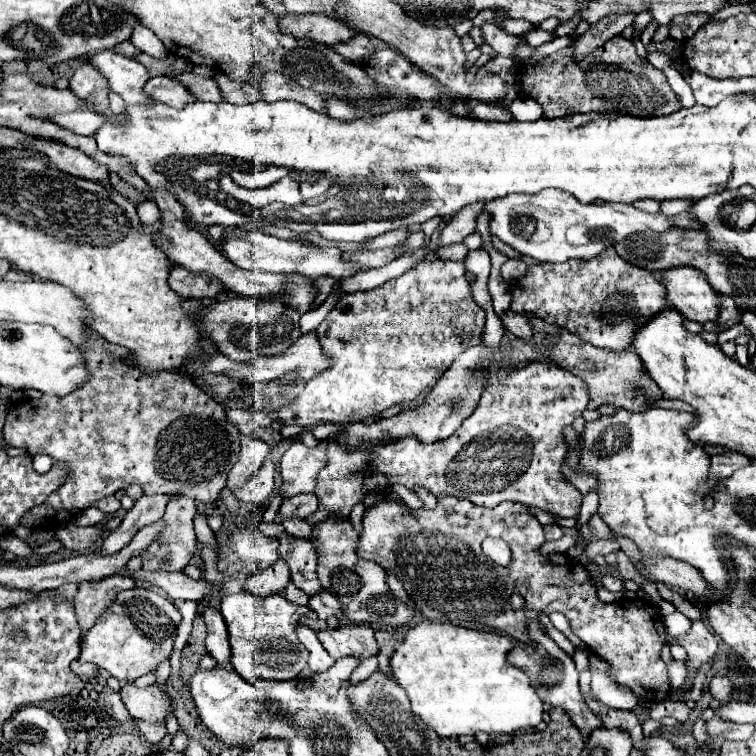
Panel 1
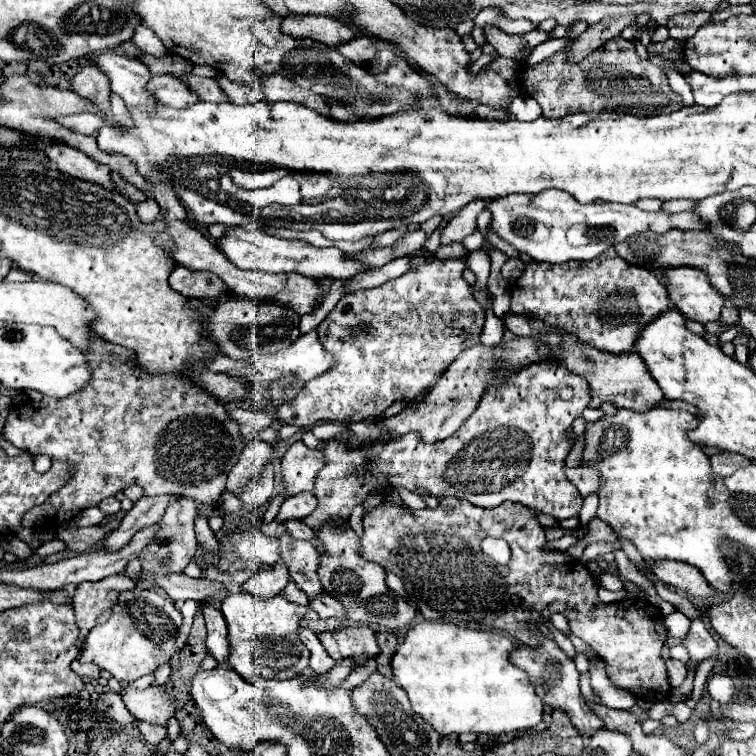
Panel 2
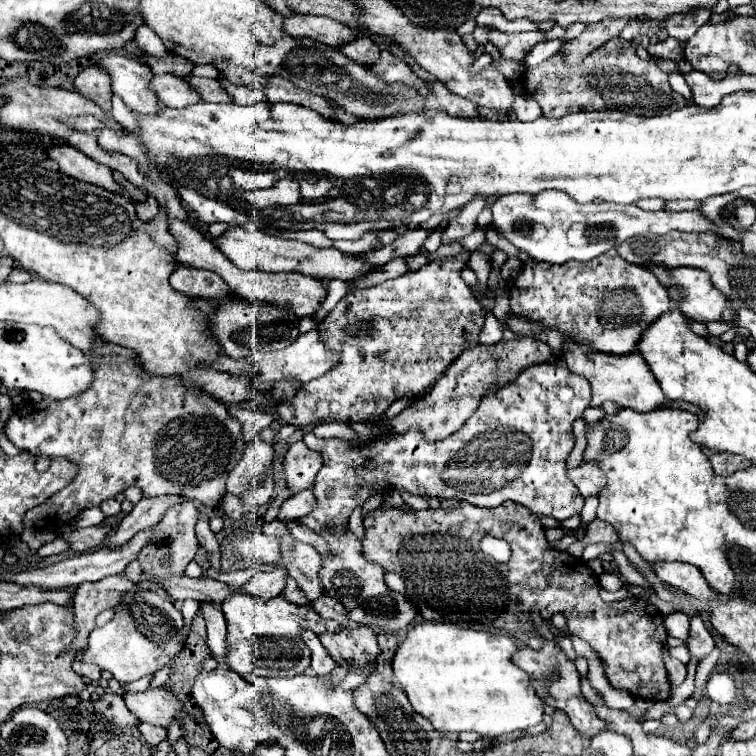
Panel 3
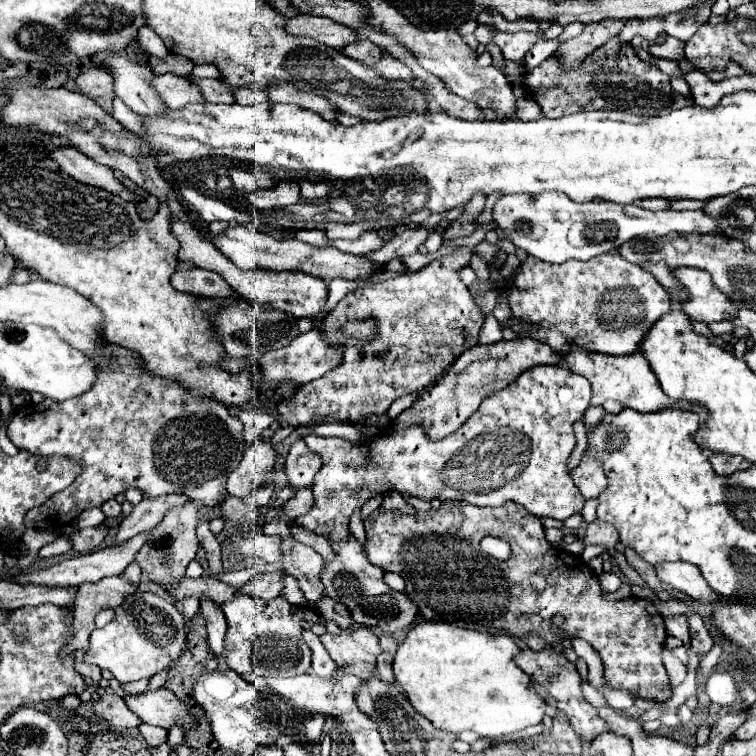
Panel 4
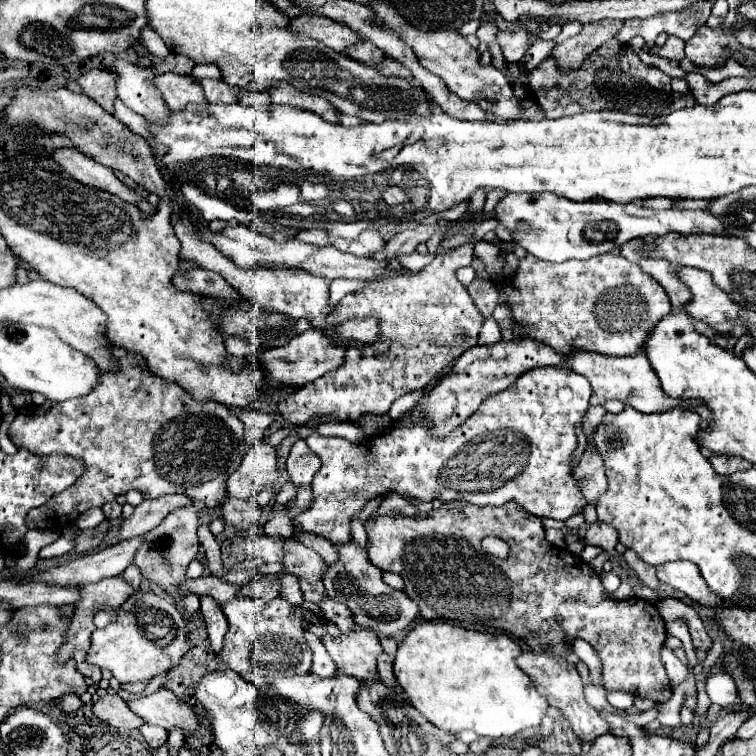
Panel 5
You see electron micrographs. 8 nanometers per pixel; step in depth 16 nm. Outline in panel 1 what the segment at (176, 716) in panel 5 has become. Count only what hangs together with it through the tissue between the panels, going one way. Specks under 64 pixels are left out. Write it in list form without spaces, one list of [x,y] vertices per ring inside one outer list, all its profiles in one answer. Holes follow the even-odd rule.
[[[124,684],[120,696],[128,708],[128,712],[136,720],[166,724],[166,718],[174,712],[172,698],[160,686],[134,688],[132,684]]]

